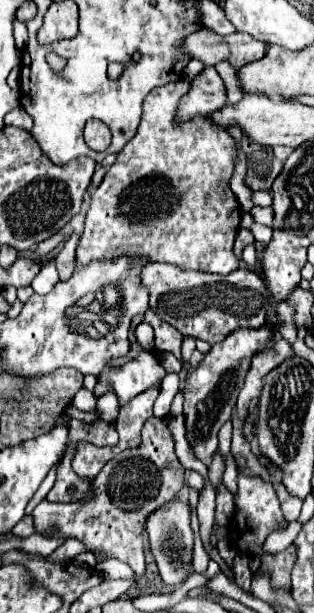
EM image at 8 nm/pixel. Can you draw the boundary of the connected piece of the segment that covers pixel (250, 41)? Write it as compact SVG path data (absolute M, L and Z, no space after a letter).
M202 27L188 35L180 47L190 59L198 59L204 65L216 65L222 59L230 59L234 69L238 69L238 65L260 59L264 55L266 43L256 41L248 33L218 35L208 27Z

